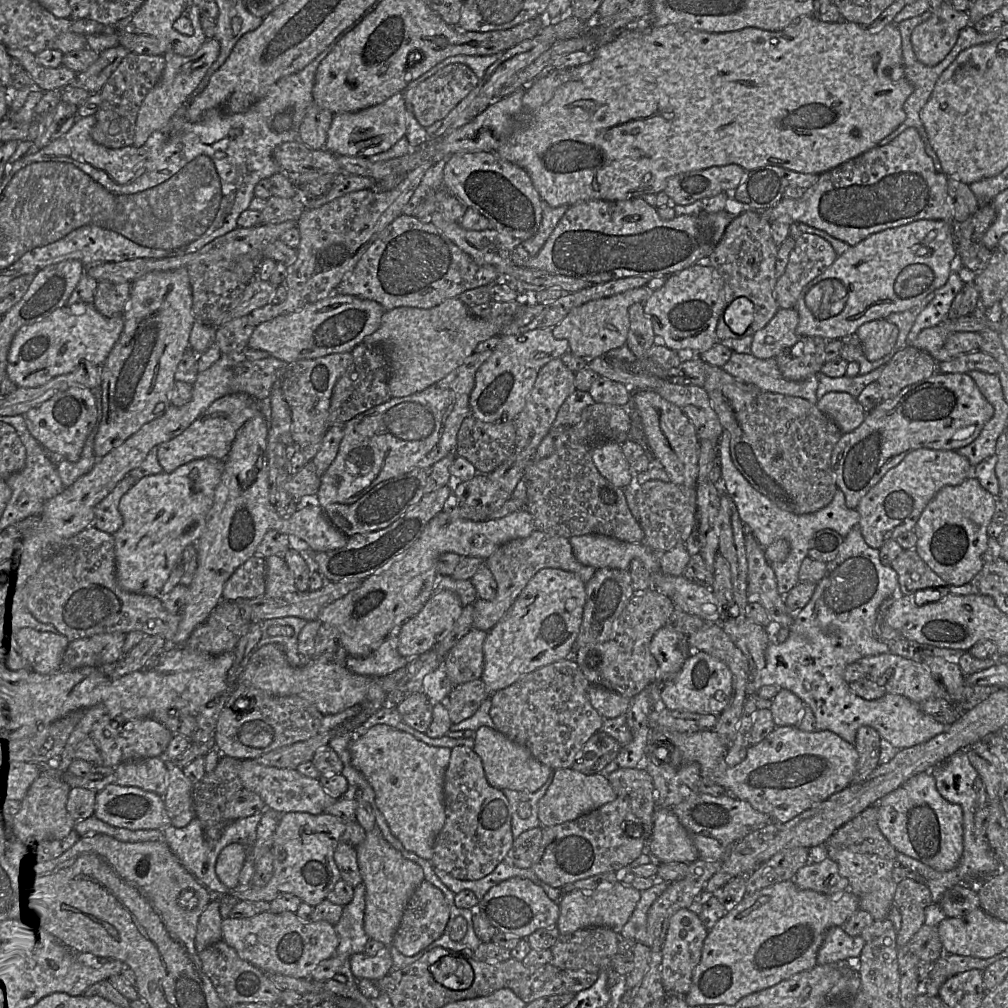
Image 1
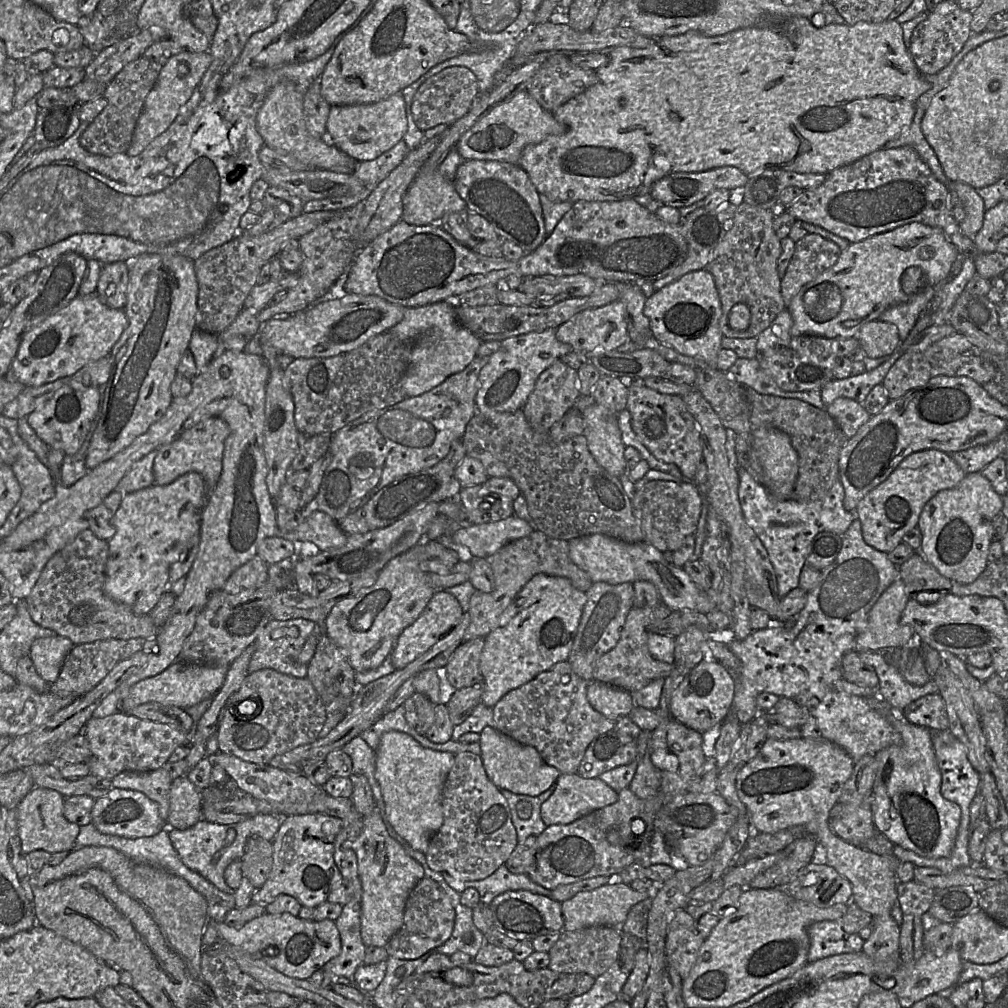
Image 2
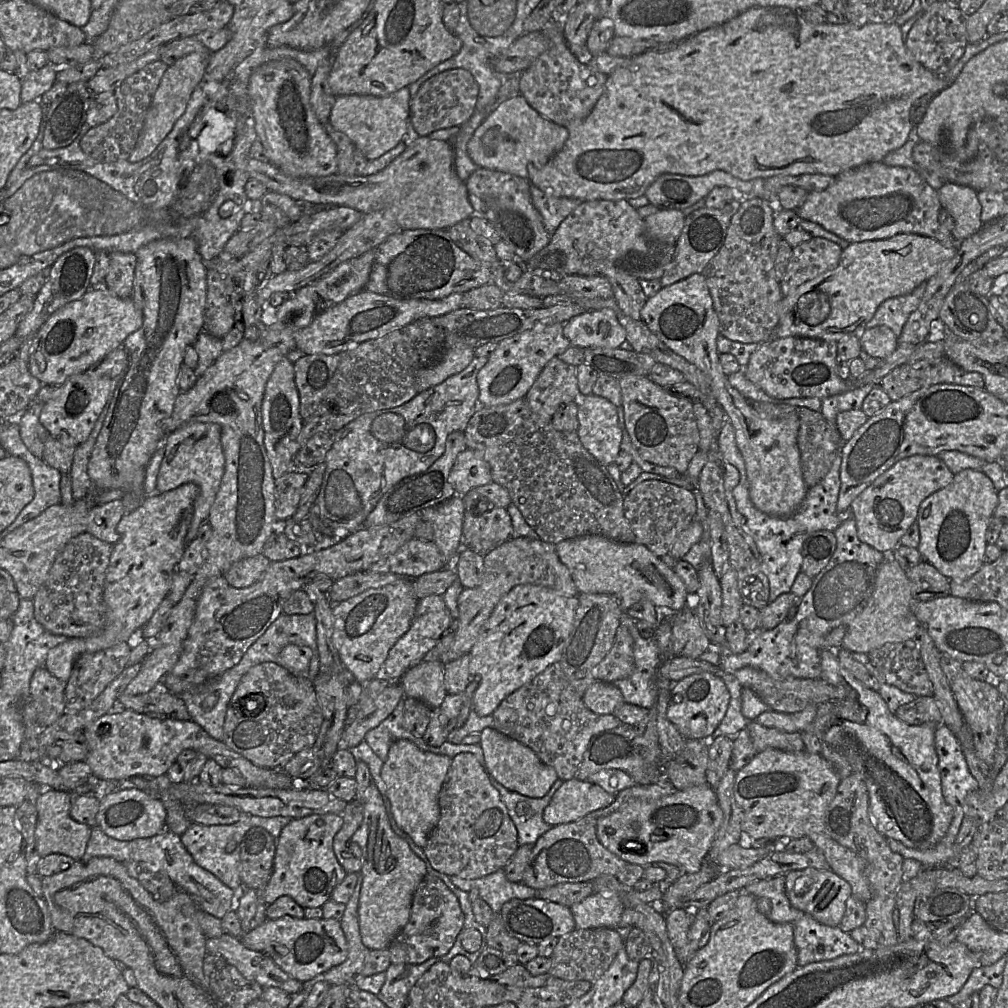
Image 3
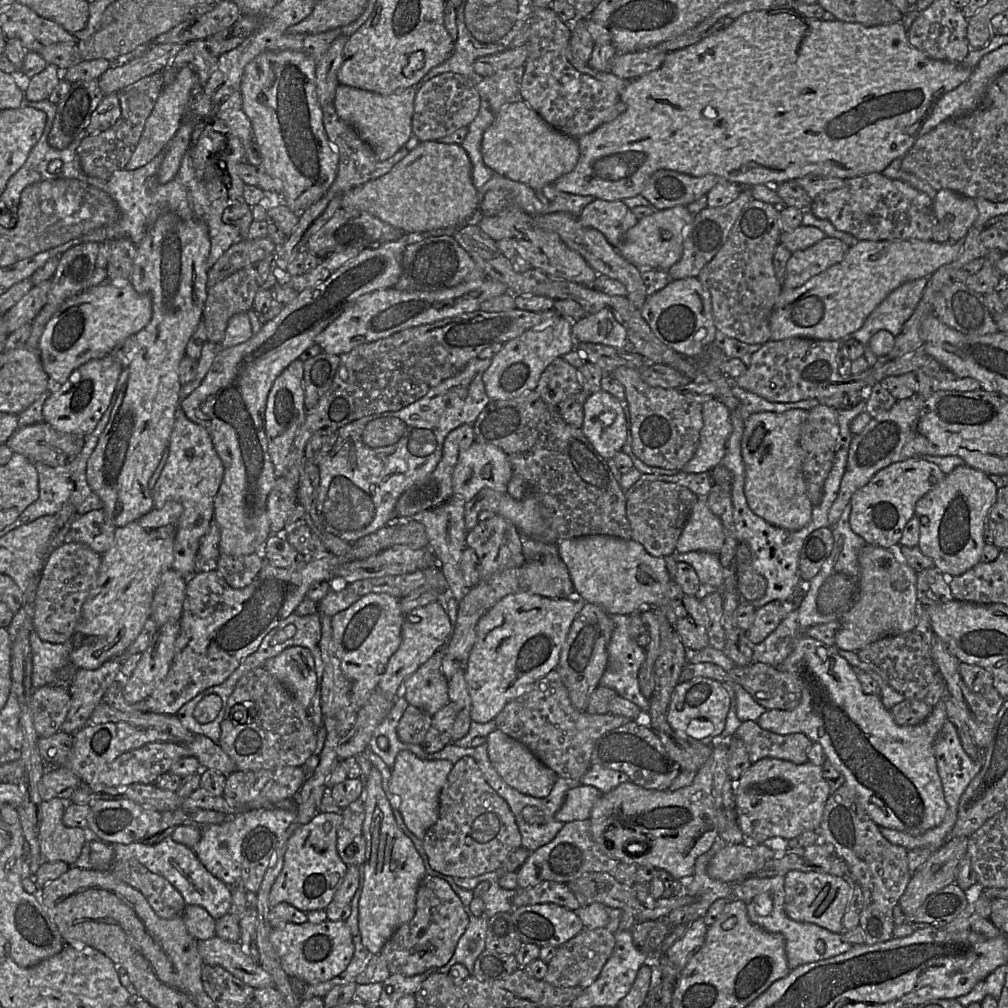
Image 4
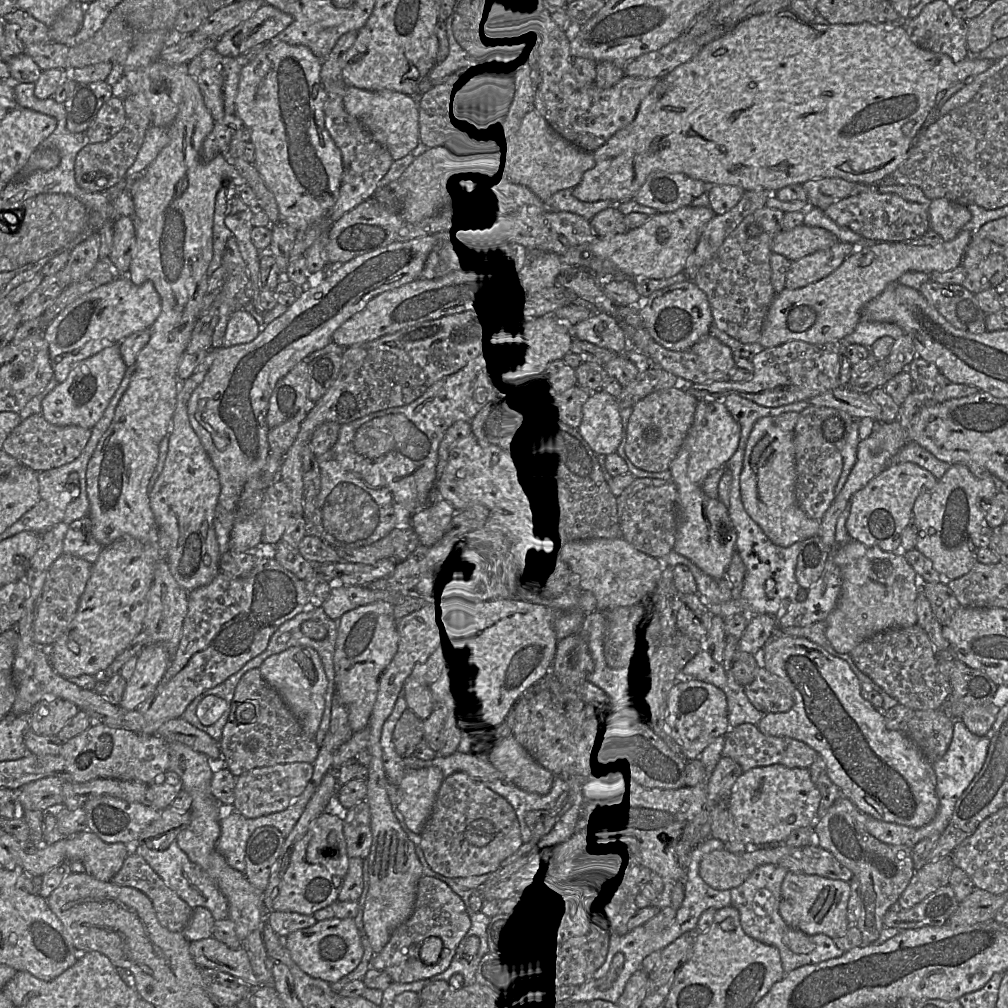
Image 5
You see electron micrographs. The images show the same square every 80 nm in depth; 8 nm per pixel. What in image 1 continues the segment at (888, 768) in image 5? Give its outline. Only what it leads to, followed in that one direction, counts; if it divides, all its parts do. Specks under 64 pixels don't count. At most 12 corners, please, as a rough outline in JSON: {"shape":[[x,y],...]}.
{"shape":[[920,772],[877,803],[898,853],[937,871],[963,853],[963,809]]}

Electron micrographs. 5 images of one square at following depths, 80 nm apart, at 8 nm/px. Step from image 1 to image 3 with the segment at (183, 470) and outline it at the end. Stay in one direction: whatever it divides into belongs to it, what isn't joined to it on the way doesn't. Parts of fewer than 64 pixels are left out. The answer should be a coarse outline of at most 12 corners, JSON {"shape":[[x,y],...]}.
{"shape":[[198,492],[121,518],[105,625],[85,652],[132,644],[167,597]]}

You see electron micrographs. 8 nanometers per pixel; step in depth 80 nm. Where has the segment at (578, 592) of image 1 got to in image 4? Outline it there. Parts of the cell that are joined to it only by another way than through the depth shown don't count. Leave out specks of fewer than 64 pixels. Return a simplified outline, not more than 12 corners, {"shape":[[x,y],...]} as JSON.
{"shape":[[519,592],[479,619],[471,721],[556,669],[584,599]]}

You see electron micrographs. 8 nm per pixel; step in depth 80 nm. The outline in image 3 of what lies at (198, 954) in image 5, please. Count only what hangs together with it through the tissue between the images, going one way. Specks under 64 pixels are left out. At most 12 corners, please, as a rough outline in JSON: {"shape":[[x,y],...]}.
{"shape":[[239,938],[206,939],[208,954],[222,956],[248,980],[288,994],[302,990],[267,955]]}

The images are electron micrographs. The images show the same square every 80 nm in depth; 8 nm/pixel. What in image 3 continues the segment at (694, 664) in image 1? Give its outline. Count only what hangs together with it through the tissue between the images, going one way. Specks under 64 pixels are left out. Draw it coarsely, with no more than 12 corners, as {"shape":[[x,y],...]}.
{"shape":[[720,676],[672,684],[667,718],[685,739],[710,740],[730,693]]}

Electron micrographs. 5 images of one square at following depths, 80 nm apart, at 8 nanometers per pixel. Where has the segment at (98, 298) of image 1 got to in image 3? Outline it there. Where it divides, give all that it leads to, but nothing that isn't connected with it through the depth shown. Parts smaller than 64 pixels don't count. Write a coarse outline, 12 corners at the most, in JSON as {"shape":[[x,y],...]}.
{"shape":[[109,253],[106,289],[131,296],[136,256]]}

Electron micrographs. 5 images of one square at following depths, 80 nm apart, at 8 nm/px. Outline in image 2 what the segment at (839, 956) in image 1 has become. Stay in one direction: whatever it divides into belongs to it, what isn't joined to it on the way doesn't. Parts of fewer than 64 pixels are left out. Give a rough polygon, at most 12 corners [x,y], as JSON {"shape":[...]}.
{"shape":[[841,921],[814,922],[808,963],[862,951],[858,933]]}

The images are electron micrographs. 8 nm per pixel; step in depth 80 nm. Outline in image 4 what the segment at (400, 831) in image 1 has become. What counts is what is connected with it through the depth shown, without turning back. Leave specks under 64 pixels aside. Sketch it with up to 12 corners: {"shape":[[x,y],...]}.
{"shape":[[395,759],[389,789],[421,841],[438,819],[449,760]]}

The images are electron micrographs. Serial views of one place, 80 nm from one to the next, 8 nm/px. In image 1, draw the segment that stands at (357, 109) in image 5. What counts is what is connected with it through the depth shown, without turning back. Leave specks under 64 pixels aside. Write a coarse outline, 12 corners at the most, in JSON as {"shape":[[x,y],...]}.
{"shape":[[402,92],[333,114],[324,149],[370,157],[405,136]]}

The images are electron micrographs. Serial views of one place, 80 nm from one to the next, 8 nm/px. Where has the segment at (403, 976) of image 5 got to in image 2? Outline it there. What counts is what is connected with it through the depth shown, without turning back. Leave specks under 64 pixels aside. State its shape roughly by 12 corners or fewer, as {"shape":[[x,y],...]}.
{"shape":[[425,876],[386,946],[414,960],[443,945],[455,916],[450,897]]}

